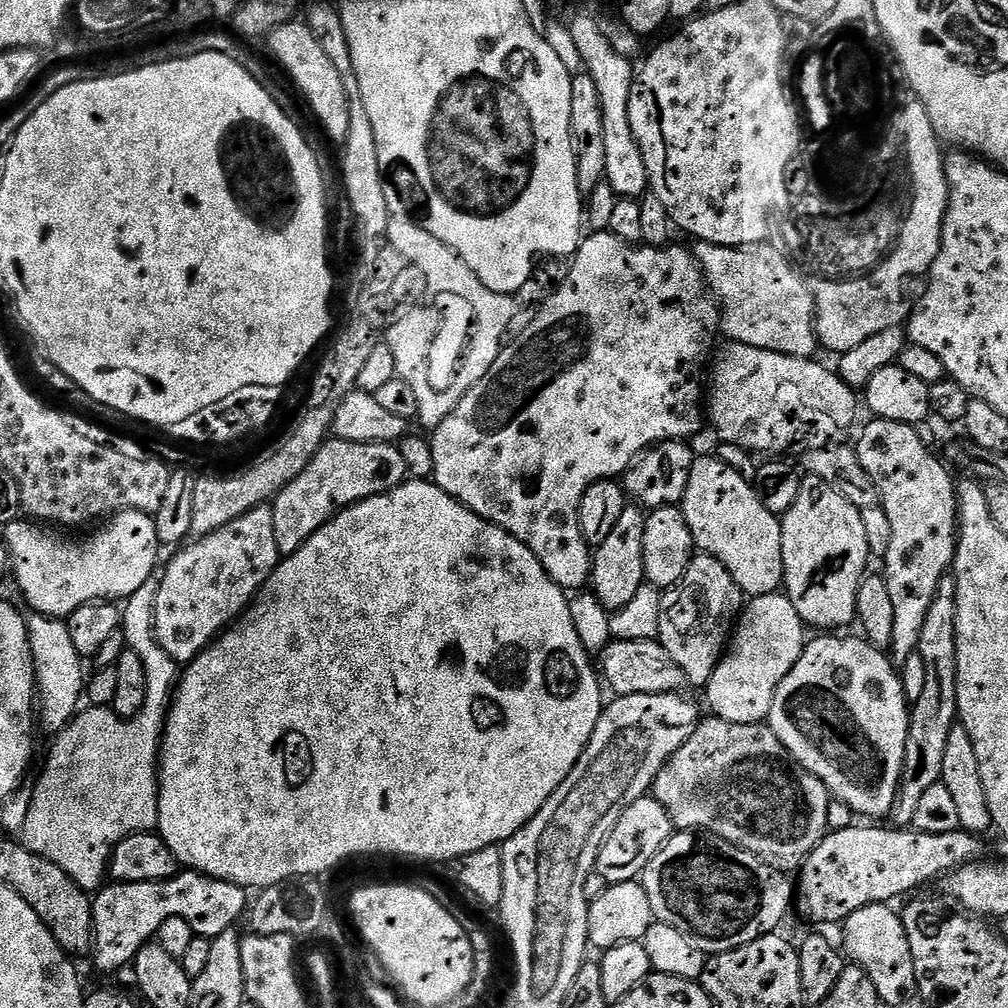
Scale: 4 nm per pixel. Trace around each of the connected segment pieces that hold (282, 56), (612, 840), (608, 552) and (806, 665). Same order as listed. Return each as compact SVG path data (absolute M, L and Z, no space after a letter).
M293 18L287 24L275 28L267 37L266 43L276 51L281 66L292 75L293 82L300 87L305 102L320 119L325 134L337 142L345 141L350 127L350 102L347 100L346 89L342 86L341 75L322 50L320 40L314 36L307 23Z
M651 794L638 798L638 802L619 813L608 830L599 841L600 853L594 869L602 874L602 878L606 878L608 885L636 880L643 873L644 867L658 854L658 850L662 850L662 846L674 834L670 814L666 814L662 802L658 802Z
M625 506L618 517L618 522L614 525L614 530L595 549L592 557L590 588L609 614L622 610L622 606L627 606L634 598L634 594L638 594L640 587L646 583L642 558L645 519L645 513L639 507Z
M820 634L817 640L809 639L804 645L804 652L798 658L797 664L781 680L773 696L773 704L770 706L766 719L768 727L774 730L778 742L786 746L786 750L800 763L807 772L813 772L817 778L828 788L828 795L833 800L846 802L850 810L857 817L860 816L884 816L891 817L893 808L896 807L896 797L900 790L900 779L904 776L904 759L906 758L906 738L910 730L910 701L904 693L904 684L900 681L900 673L897 665L881 649L875 648L867 640L856 636L844 636L848 634Z

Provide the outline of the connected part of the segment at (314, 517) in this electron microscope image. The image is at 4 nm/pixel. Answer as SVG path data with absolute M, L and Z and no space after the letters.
M335 438L325 440L310 464L271 501L274 538L281 557L294 555L341 508L394 490L408 475L406 458L402 458L396 444L346 442Z

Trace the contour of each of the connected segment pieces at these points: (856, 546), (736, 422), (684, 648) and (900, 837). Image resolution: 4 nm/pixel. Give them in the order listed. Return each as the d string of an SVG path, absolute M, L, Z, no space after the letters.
M808 474L801 479L798 498L790 510L783 513L780 525L784 563L782 588L794 610L798 610L809 629L847 629L844 627L856 620L858 590L869 571L870 553L860 509L846 502L834 486L826 486L822 478Z
M728 342L728 343L725 343L725 345L726 345L725 348L722 349L721 352L719 349L719 351L717 351L715 353L715 355L713 355L711 357L711 360L710 360L710 384L711 384L711 380L712 380L712 393L710 393L709 396L707 393L707 396L706 396L706 416L707 416L707 419L710 421L710 428L711 428L711 424L712 424L713 430L716 431L718 435L721 436L719 439L721 441L723 441L723 443L733 444L734 446L742 446L744 449L746 449L747 452L751 452L753 454L761 454L760 452L773 452L773 454L776 455L773 457L780 458L780 457L783 457L783 456L780 456L783 454L783 452L792 452L795 450L795 448L800 448L799 450L807 450L810 448L824 448L824 447L826 447L827 444L833 443L833 441L835 441L837 439L837 437L839 437L839 436L836 436L839 434L839 432L846 431L847 428L850 427L851 424L855 422L855 420L856 420L856 400L857 400L857 404L858 404L857 393L846 382L842 382L842 378L840 377L839 371L832 369L832 372L831 372L831 370L828 369L826 365L819 364L819 362L818 362L819 359L809 358L807 356L791 356L790 354L782 354L781 352L775 352L774 350L762 350L758 346L746 346L745 344L738 344L735 342Z
M703 554L693 555L684 577L678 581L675 588L669 588L661 595L658 642L664 647L668 657L684 672L685 681L689 685L705 686L710 682L745 603L744 591L738 586L738 582L734 582L734 578L730 578L730 570L726 570L726 566L722 566L722 562L718 562L714 557Z
M853 826L837 832L829 831L824 841L806 858L804 867L798 873L794 884L794 908L800 911L812 924L843 925L854 910L867 904L886 904L896 902L903 892L912 892L919 884L943 878L953 868L970 864L981 859L984 844L979 835L965 832L950 834L926 834L915 830L901 830L895 826L888 828L859 828Z

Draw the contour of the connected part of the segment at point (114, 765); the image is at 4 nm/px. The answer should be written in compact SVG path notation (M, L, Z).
M154 574L134 594L122 604L122 637L124 644L134 654L144 658L146 670L146 702L136 716L117 716L108 706L88 706L77 711L71 722L55 733L48 761L40 772L32 788L30 810L22 829L22 843L34 854L42 854L54 866L66 870L78 886L89 894L95 894L105 887L109 875L108 864L112 852L133 832L151 832L158 825L158 794L160 777L158 761L160 758L160 738L164 735L164 722L168 719L168 705L172 702L174 689L178 683L178 665L175 660L158 646L152 629L154 602L158 598L160 576Z

